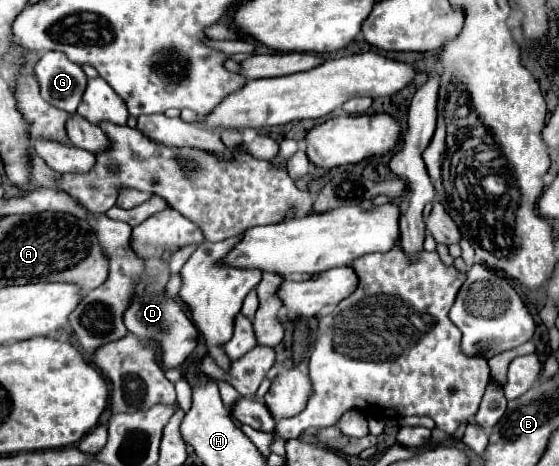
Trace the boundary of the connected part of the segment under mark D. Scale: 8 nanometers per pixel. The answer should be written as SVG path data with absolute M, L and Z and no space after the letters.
M162 210L154 216L150 216L146 222L136 226L130 236L130 248L138 258L144 260L144 272L134 288L134 296L130 300L130 306L124 312L124 324L138 340L154 340L162 348L162 366L164 368L180 368L194 352L198 344L198 328L184 312L182 304L166 296L166 284L170 280L170 268L166 256L174 254L176 250L188 246L188 244L200 244L204 242L202 232L198 232L198 226L190 222L188 218L182 218L176 210Z

